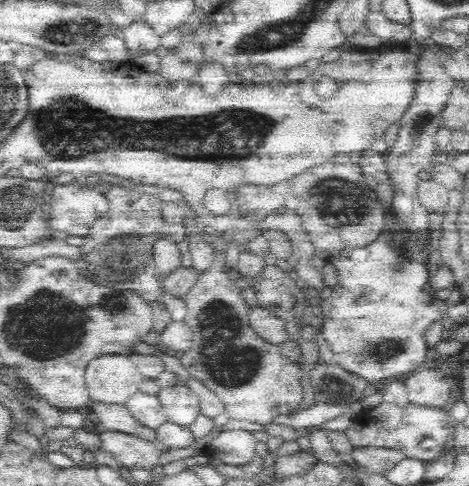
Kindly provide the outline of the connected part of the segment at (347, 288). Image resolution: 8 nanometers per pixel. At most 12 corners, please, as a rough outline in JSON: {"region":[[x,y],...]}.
{"region":[[370,246],[328,260],[320,363],[369,384],[424,362],[449,308],[432,268]]}

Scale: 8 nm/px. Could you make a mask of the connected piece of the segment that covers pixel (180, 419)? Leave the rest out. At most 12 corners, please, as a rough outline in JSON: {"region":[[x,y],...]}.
{"region":[[186,384],[160,387],[167,420],[189,427],[200,416],[199,398]]}

